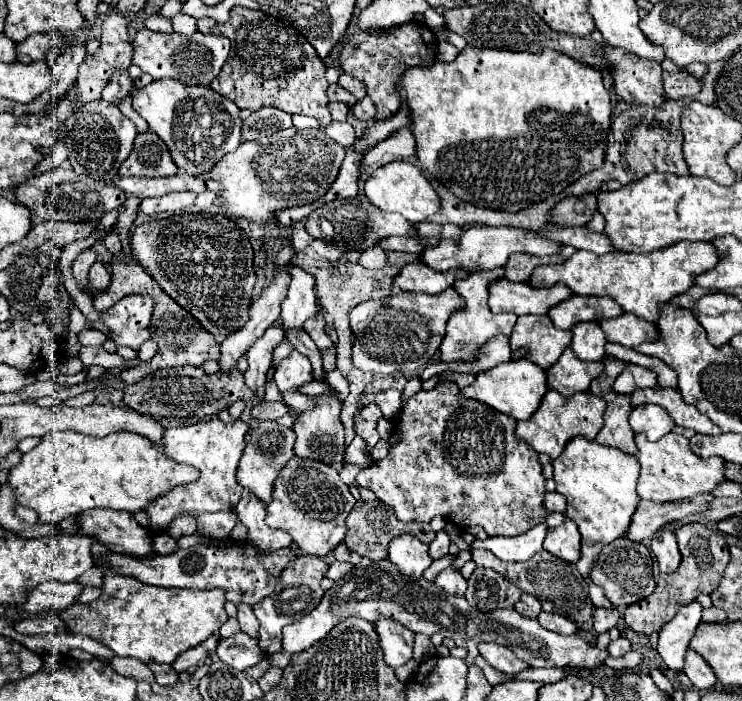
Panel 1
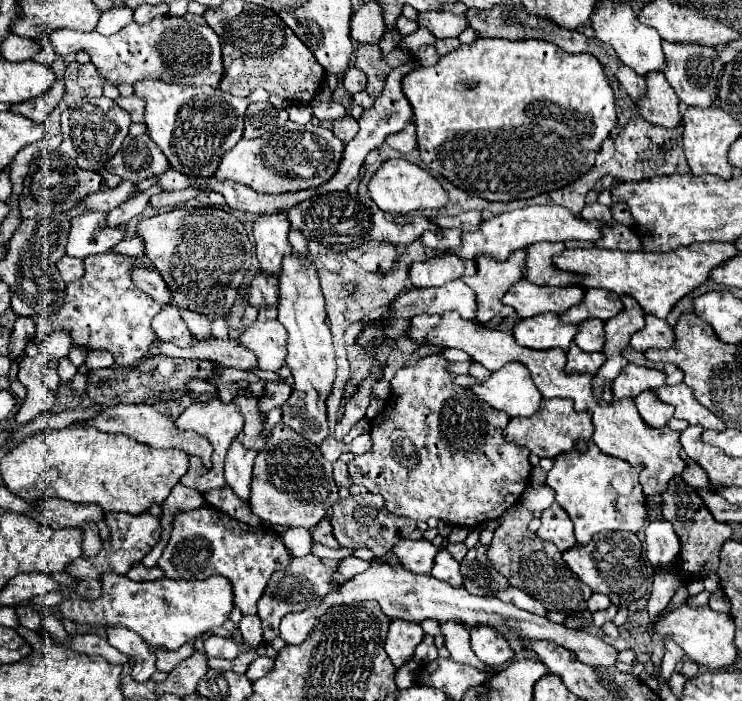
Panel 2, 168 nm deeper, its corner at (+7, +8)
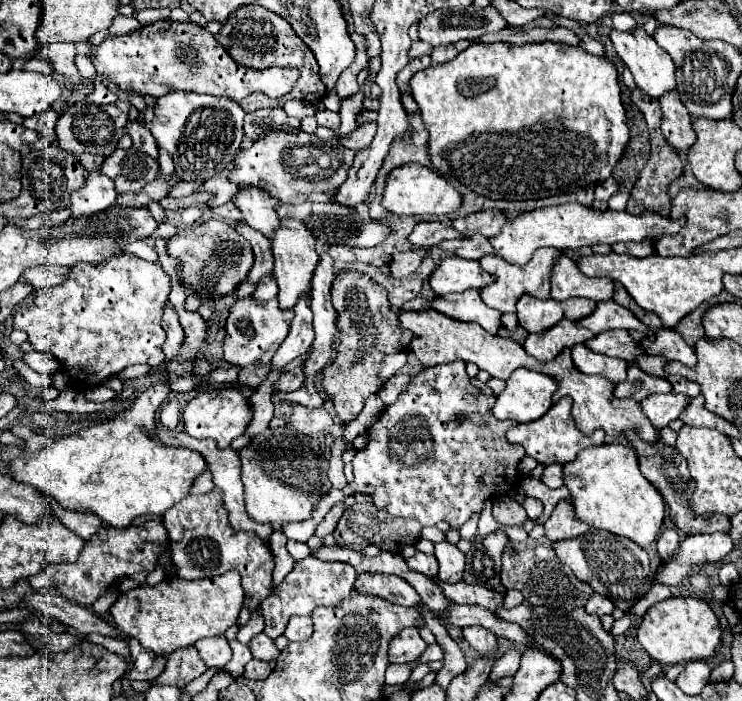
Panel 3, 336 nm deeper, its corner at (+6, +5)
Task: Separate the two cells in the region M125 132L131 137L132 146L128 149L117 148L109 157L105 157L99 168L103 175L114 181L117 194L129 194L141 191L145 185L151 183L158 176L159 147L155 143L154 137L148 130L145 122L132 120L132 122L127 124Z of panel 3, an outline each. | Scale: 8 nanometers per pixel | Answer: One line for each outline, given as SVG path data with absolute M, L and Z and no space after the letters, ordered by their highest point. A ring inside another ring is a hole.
M132 120L132 122L127 124L125 132L131 137L132 146L135 147L135 150L146 153L146 155L149 155L152 159L158 162L159 147L158 144L155 143L154 137L148 130L145 122Z
M130 146L128 149L117 148L109 157L105 157L101 163L99 170L112 179L115 184L117 194L129 194L141 191L145 185L151 183L154 178L157 178L157 169L159 164L146 153L135 150L135 147Z

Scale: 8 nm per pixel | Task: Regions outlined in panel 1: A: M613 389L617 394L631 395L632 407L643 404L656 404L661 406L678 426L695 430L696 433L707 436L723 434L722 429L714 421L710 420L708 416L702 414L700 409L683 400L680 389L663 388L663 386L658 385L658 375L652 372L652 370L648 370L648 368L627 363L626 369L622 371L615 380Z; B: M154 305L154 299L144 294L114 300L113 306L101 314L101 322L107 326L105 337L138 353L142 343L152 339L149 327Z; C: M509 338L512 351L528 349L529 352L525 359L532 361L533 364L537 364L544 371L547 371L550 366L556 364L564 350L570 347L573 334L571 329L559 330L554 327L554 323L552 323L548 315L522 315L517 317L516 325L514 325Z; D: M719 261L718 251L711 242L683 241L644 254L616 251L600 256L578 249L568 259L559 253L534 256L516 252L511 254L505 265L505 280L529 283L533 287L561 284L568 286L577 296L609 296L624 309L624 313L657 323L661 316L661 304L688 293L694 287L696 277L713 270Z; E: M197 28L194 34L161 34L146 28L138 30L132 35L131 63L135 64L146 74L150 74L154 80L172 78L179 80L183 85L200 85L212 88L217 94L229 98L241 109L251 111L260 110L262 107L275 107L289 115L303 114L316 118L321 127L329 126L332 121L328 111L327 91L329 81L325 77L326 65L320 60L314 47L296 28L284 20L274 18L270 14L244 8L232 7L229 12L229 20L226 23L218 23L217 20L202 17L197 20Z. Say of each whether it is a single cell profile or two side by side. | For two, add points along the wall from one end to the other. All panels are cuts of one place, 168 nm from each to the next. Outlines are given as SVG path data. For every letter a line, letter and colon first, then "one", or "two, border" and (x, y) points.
A: two, border (659, 385), (654, 387), (637, 387), (630, 394)
B: one
C: one
D: two, border (565, 259), (560, 262), (546, 263), (538, 266), (532, 272), (529, 282)
E: two, border (198, 30), (204, 33), (220, 33), (230, 43), (228, 58), (209, 87)

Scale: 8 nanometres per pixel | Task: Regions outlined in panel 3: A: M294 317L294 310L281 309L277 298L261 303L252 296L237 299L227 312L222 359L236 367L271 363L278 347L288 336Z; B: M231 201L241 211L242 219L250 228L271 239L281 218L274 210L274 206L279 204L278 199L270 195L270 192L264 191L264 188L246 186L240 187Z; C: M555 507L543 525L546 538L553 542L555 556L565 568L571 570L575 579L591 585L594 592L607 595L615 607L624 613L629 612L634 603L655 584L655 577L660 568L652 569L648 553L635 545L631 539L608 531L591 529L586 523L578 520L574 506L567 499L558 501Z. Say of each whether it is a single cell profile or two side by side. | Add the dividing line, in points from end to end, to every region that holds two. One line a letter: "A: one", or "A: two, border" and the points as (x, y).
A: one
B: one
C: two, border (590, 528), (584, 534), (579, 534), (572, 538), (556, 539), (553, 542)

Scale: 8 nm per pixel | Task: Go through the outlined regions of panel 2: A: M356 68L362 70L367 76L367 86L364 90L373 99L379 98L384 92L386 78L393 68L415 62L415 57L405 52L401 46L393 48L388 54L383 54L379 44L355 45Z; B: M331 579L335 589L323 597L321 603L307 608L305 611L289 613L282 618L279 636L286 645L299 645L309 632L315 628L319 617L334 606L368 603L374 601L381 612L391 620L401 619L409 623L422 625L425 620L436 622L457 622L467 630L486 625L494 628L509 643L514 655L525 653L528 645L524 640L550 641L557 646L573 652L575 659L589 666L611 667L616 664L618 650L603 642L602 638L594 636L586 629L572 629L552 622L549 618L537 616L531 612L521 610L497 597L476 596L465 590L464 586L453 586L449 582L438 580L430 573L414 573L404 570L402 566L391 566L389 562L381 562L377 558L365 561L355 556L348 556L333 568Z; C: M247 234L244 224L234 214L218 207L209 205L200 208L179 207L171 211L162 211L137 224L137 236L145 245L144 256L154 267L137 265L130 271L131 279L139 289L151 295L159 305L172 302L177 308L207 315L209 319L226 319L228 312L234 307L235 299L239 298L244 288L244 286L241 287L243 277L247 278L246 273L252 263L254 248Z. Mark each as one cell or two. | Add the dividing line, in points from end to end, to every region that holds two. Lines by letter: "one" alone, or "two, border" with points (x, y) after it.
A: one
B: two, border (368, 561), (366, 568), (355, 575), (349, 576), (335, 586)
C: two, border (154, 267), (165, 283), (172, 301)

